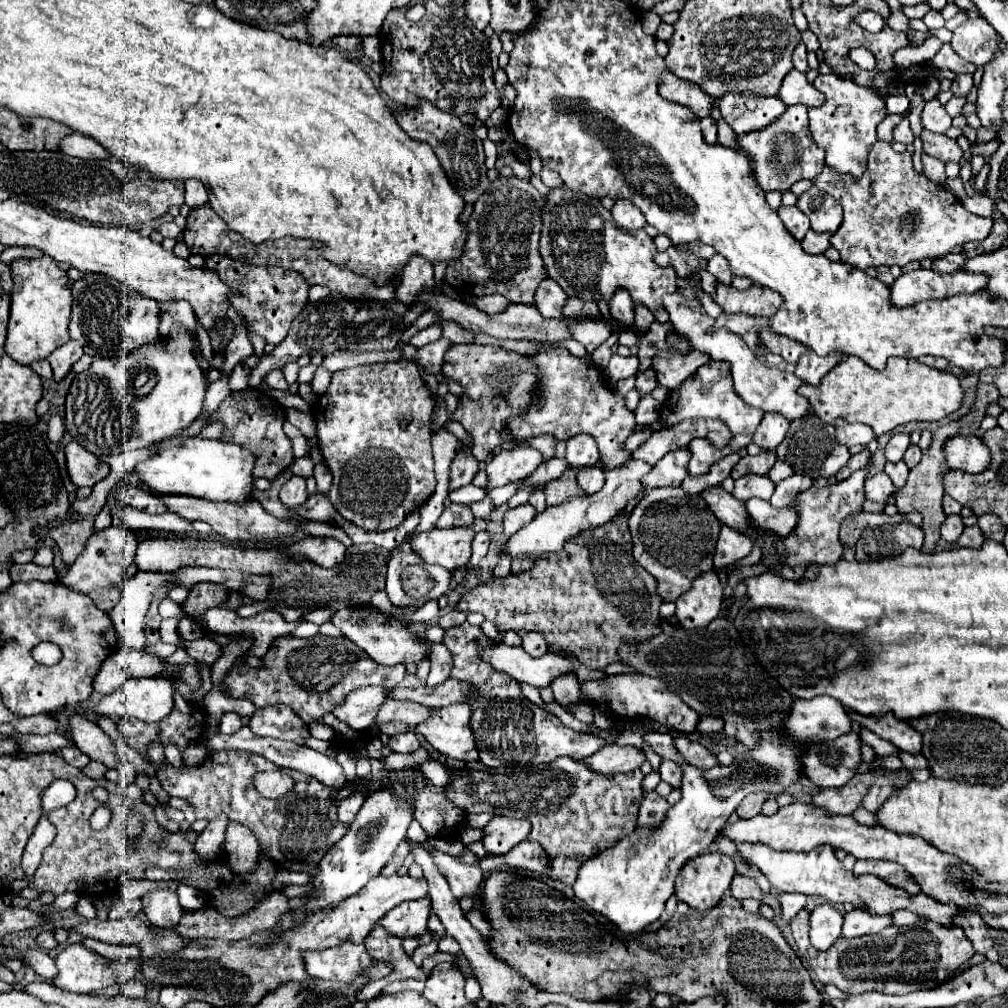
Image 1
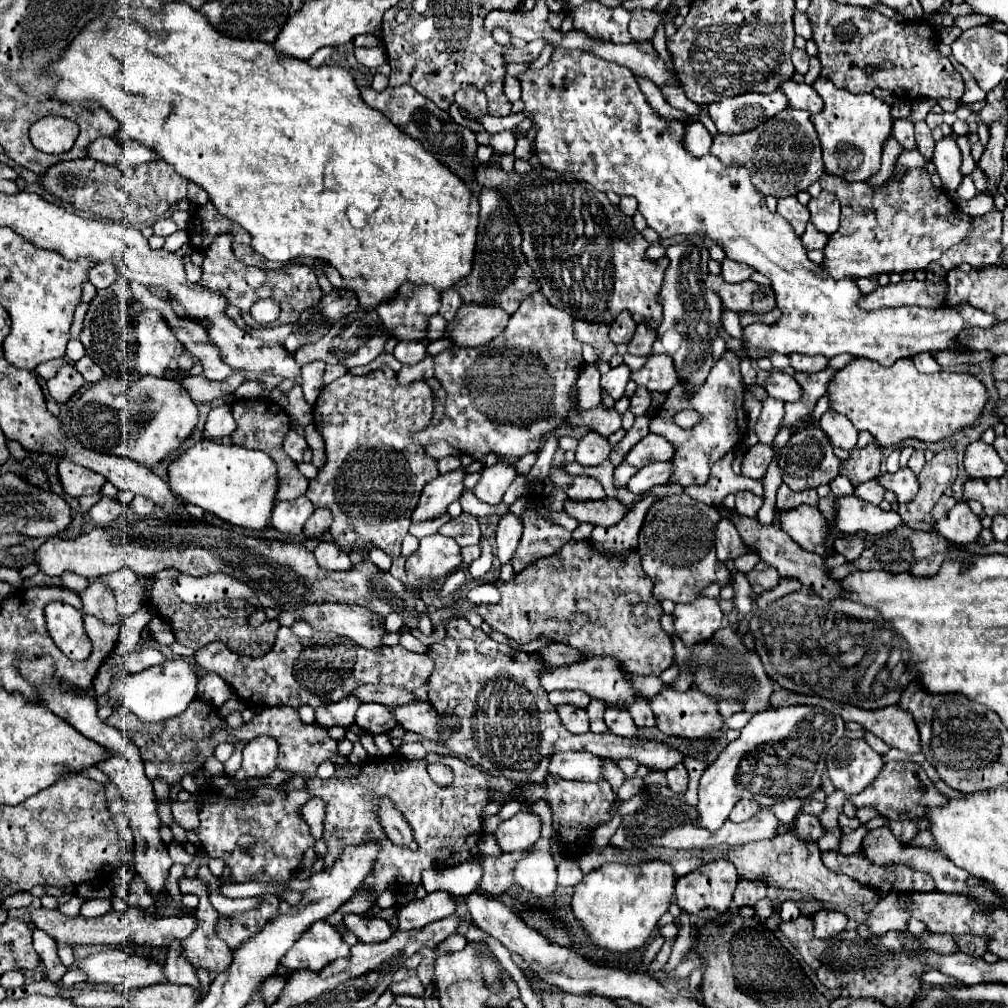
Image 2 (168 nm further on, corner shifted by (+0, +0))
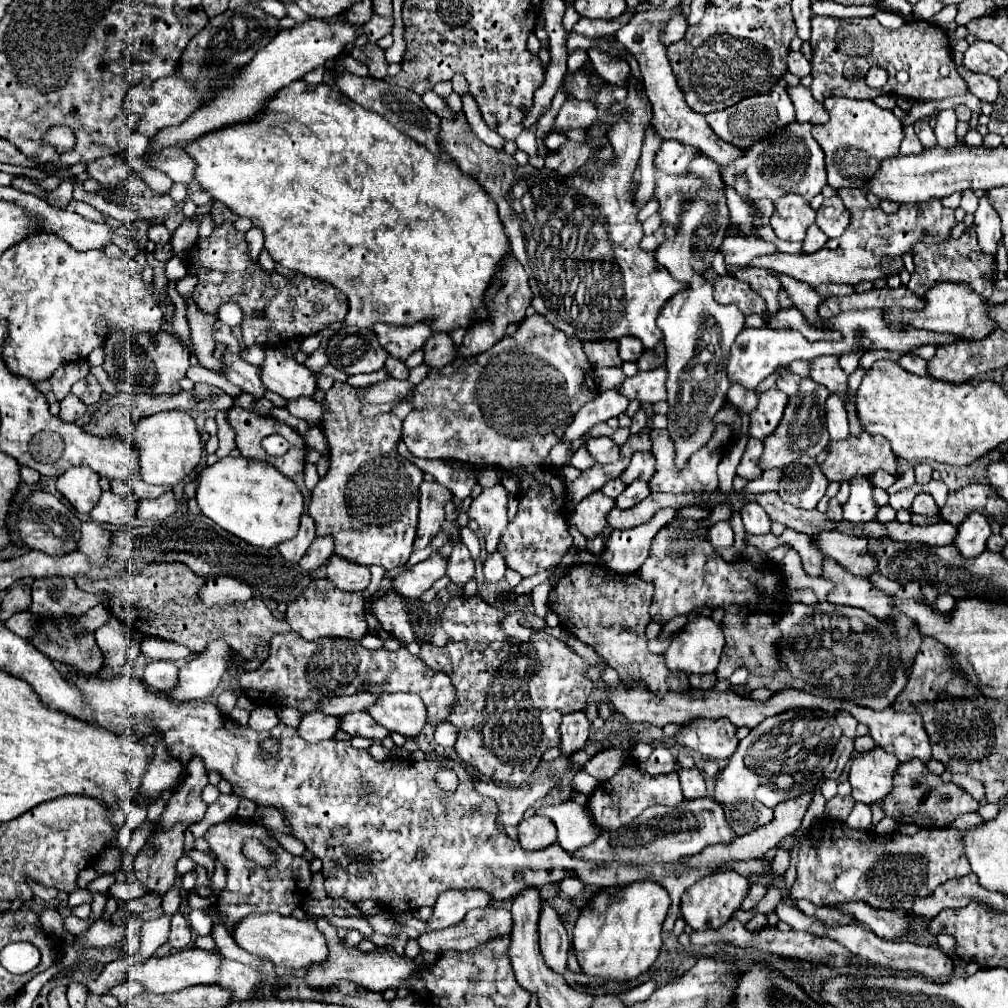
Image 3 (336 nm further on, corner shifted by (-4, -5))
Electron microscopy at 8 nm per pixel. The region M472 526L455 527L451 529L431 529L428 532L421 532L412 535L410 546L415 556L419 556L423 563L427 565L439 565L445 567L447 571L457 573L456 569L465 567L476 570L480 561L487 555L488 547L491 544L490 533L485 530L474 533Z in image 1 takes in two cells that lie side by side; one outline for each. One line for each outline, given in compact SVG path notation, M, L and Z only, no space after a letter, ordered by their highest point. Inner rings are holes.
M472 526L455 527L451 529L431 529L428 532L421 532L412 535L410 546L415 556L419 556L423 563L427 565L439 565L445 567L447 571L457 573L456 569L465 567L468 569L471 561L471 545L474 538Z
M487 530L474 534L471 545L470 569L476 570L480 565L480 561L487 555L488 547L491 544L490 538L490 533Z

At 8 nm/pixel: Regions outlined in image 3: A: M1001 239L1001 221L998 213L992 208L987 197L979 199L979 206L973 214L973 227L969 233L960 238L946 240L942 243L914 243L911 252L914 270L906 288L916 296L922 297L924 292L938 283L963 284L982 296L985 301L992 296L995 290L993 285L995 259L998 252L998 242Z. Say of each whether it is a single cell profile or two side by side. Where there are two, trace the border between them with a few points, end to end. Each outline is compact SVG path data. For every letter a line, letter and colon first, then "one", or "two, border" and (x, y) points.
A: two, border (971, 230), (975, 233), (981, 250), (994, 259)

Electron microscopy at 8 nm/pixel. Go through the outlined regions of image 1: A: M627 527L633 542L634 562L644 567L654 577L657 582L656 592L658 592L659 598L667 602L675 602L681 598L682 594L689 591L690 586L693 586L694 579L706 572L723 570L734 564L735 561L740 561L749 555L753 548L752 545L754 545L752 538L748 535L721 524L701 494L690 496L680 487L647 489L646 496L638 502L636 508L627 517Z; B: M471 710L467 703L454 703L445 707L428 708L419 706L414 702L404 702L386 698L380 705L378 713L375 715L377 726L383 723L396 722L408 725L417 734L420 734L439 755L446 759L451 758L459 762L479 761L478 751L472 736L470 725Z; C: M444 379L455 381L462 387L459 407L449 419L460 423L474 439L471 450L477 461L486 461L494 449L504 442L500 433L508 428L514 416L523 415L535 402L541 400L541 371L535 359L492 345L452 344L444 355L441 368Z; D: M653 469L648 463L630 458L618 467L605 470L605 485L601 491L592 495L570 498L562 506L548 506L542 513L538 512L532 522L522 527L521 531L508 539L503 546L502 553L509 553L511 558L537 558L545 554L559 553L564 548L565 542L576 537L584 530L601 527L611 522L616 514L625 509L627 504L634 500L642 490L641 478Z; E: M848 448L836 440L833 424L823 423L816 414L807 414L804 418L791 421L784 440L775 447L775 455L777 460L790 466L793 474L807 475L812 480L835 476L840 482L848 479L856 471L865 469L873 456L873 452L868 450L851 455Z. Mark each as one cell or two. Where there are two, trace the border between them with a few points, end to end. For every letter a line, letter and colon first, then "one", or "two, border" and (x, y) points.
A: two, border (722, 524), (712, 558), (715, 569)
B: two, border (431, 708), (429, 714), (414, 730)
C: one
D: one
E: two, border (851, 455), (843, 466), (834, 475)

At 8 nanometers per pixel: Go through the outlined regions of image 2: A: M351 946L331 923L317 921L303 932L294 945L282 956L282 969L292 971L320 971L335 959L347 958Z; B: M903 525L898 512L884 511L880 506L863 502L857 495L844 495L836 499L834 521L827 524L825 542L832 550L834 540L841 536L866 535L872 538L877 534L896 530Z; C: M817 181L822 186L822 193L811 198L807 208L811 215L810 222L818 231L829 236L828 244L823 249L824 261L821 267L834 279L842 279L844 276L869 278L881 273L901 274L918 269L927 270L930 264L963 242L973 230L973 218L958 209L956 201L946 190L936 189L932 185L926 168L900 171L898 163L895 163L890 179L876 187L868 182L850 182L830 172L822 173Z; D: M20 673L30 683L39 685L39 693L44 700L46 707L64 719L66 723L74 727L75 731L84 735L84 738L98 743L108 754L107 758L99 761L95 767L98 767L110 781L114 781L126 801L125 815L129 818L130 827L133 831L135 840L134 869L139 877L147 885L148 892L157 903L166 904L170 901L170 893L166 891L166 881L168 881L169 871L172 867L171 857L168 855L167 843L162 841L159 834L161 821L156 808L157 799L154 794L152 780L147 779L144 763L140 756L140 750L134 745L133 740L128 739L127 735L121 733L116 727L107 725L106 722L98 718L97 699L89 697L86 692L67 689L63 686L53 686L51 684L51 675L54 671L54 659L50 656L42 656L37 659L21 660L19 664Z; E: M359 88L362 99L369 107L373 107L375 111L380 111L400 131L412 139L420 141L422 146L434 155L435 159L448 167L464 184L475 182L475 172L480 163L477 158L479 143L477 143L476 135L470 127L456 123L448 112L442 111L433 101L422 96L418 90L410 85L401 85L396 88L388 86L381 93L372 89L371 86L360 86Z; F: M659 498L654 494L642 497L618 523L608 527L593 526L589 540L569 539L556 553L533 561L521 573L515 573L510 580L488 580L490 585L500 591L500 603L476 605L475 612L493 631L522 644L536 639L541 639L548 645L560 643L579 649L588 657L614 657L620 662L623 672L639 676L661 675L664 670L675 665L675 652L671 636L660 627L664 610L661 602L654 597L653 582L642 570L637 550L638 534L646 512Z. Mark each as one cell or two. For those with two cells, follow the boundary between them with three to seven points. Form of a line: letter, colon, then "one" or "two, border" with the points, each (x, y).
A: one
B: one
C: two, border (822, 189), (831, 192), (837, 198), (840, 208), (838, 227), (829, 236)
D: one
E: one
F: two, border (589, 539), (596, 547), (616, 553), (622, 553), (629, 548), (636, 548)

